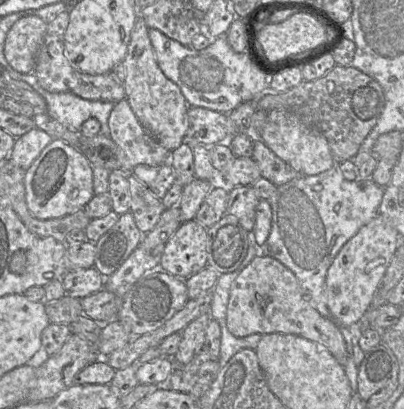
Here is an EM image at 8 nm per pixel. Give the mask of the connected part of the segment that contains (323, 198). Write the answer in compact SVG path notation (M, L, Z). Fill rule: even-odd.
M338 165L316 176L298 176L277 187L276 194L270 200L272 227L266 242L260 247L255 242L253 232L249 232L249 248L245 259L235 271L222 273L212 290L210 315L221 329L219 361L222 365L242 349L255 350L262 338L261 334L239 338L227 327L227 307L232 285L255 257L272 257L292 271L302 288L303 298L321 316L332 319L326 303L328 269L342 247L379 214L384 189L371 178L352 182L346 180Z

